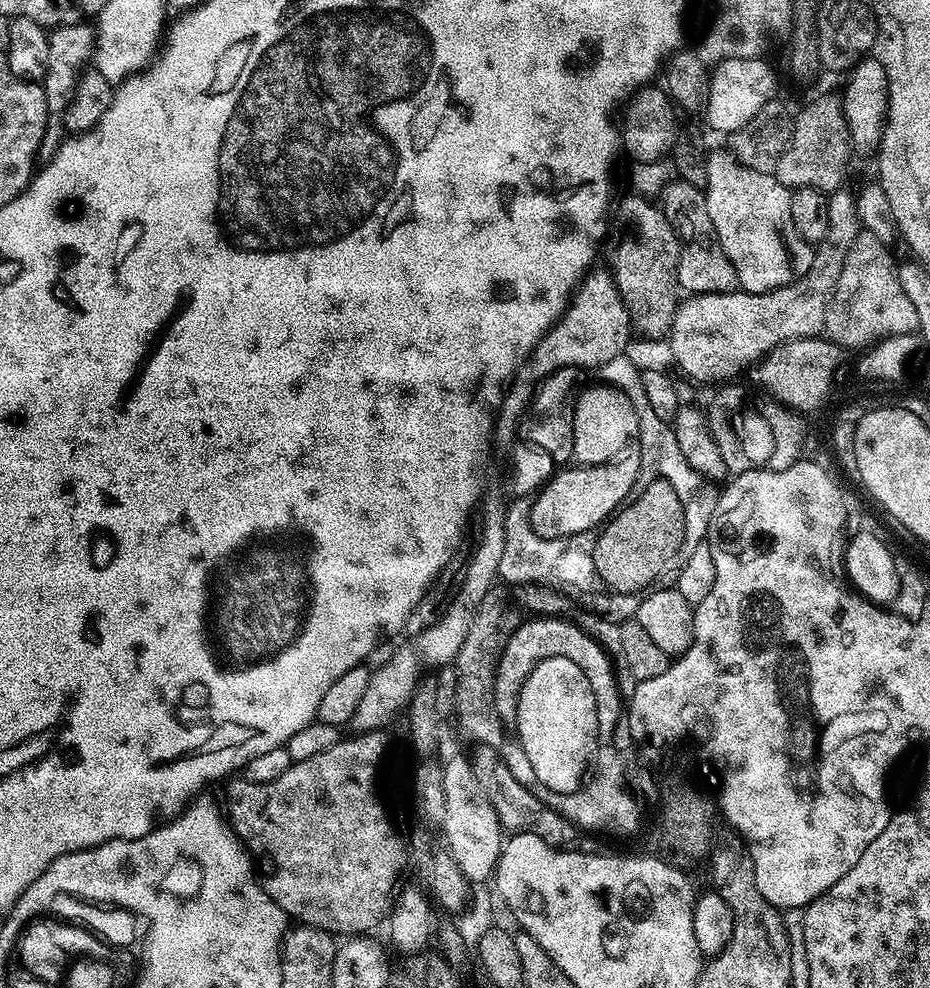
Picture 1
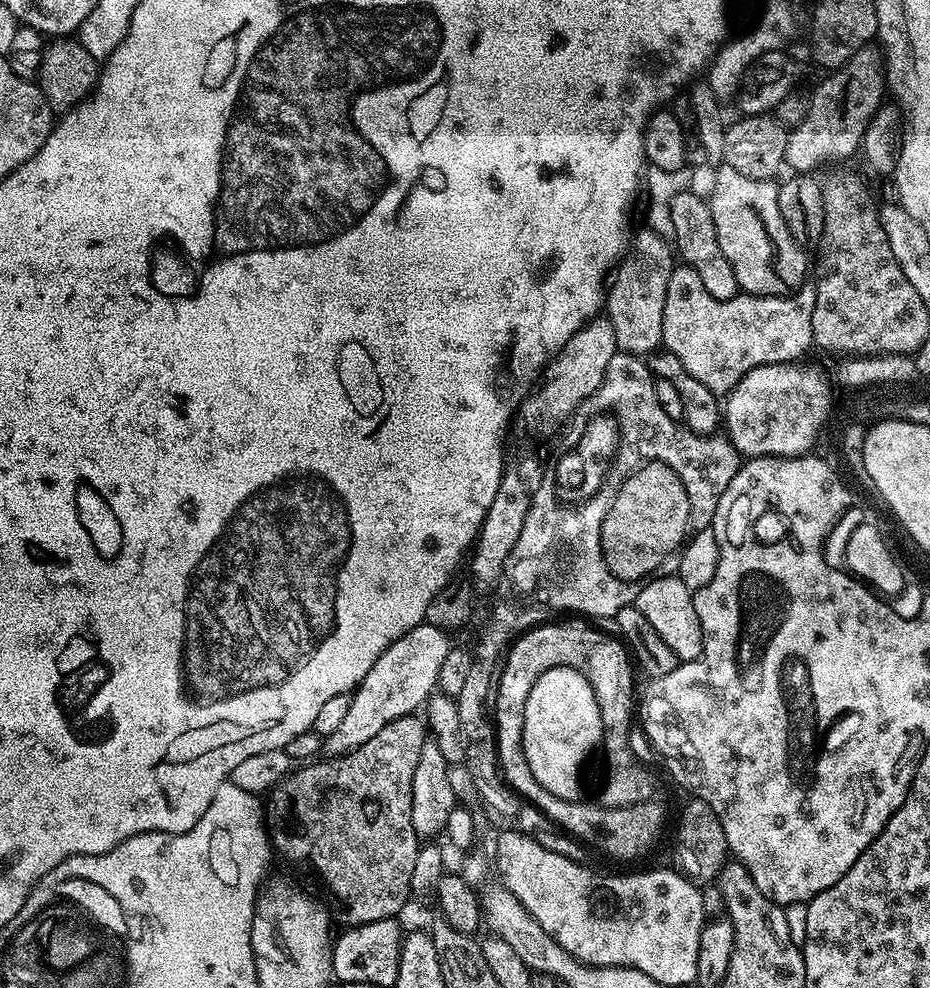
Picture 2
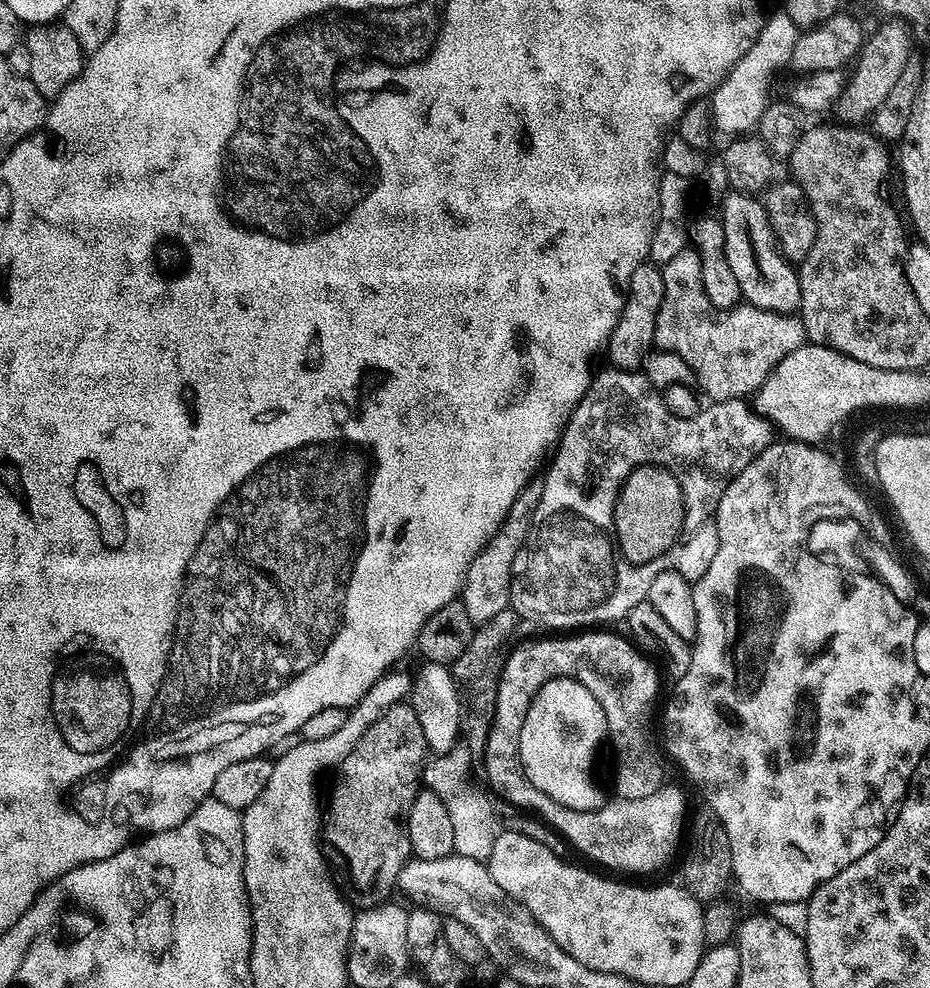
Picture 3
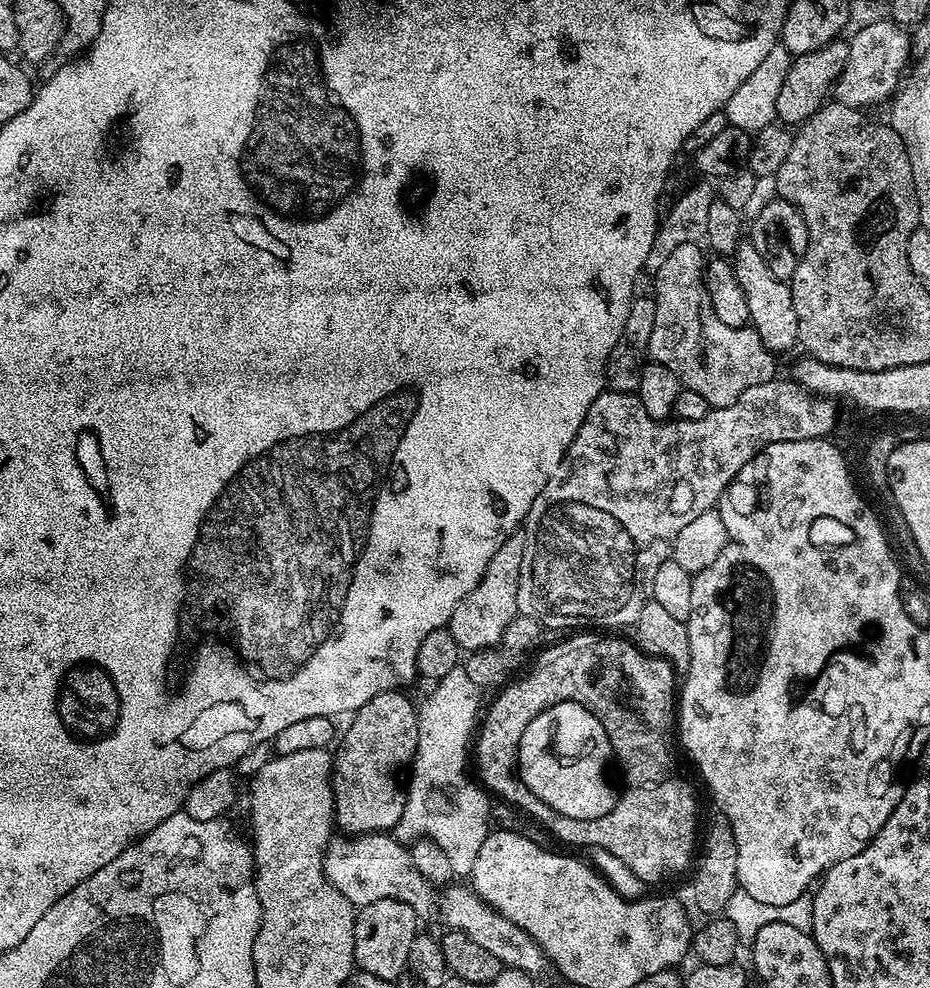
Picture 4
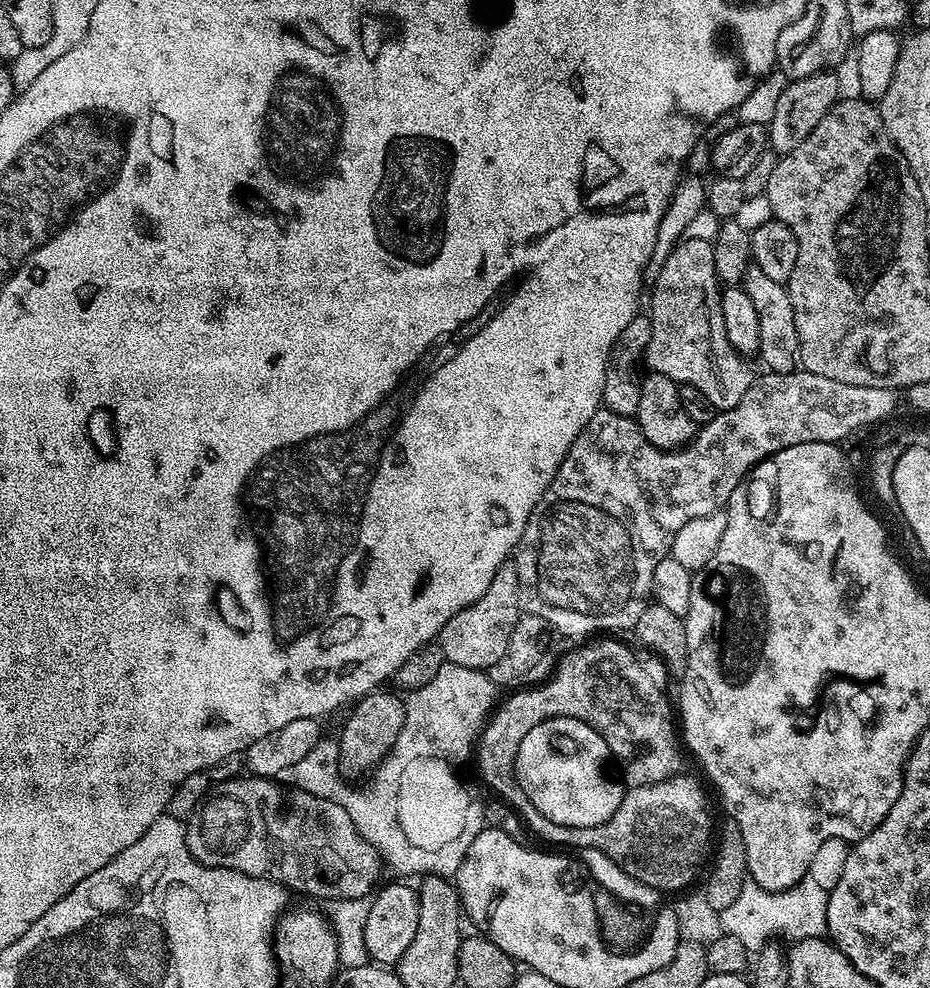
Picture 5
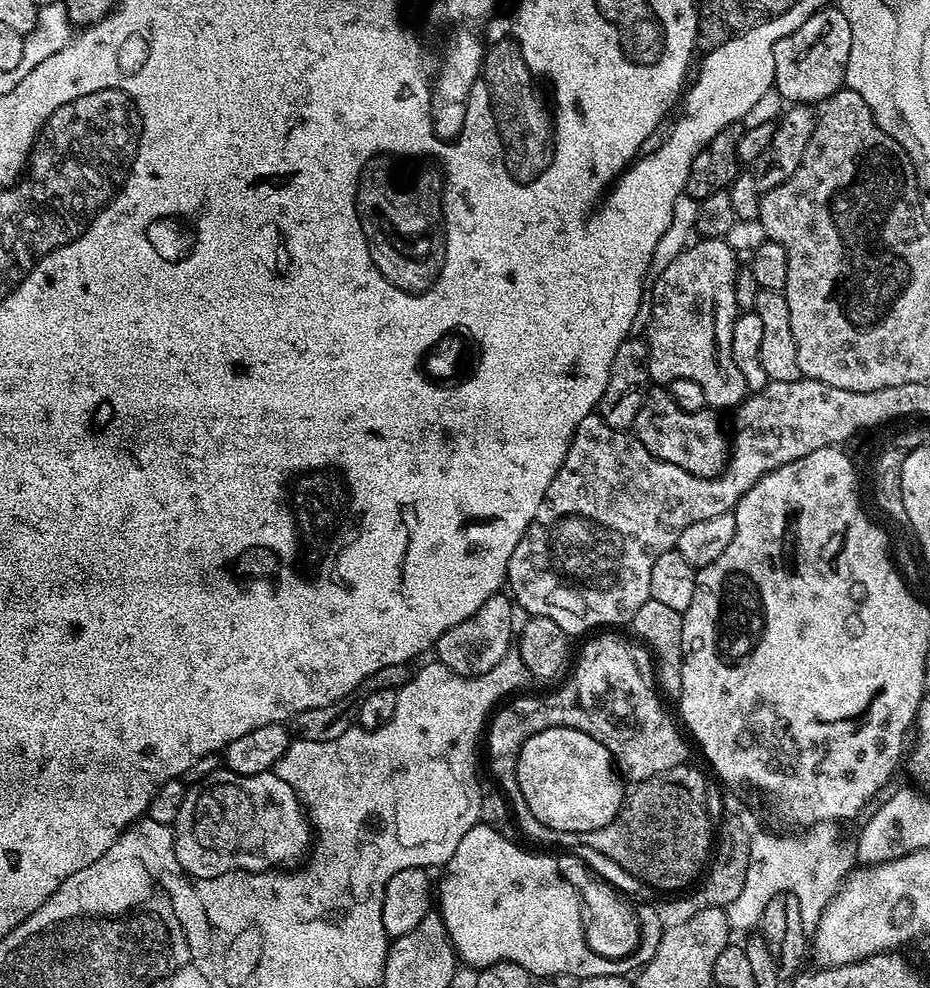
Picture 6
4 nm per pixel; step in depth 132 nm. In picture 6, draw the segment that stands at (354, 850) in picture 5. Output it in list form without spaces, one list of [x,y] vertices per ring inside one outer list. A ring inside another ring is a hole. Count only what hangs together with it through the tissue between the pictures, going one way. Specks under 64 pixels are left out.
[[[219,770],[211,773],[200,783],[191,785],[185,791],[182,798],[182,810],[178,810],[178,818],[174,825],[174,839],[176,841],[176,857],[184,871],[189,876],[194,876],[198,880],[209,880],[218,878],[222,874],[231,872],[267,872],[269,870],[279,869],[281,866],[292,866],[295,860],[300,860],[304,855],[309,855],[310,849],[314,844],[314,829],[308,819],[308,813],[303,804],[300,803],[299,795],[282,778],[278,778],[275,771],[263,772],[262,774],[250,774],[249,776],[239,776],[237,772]]]

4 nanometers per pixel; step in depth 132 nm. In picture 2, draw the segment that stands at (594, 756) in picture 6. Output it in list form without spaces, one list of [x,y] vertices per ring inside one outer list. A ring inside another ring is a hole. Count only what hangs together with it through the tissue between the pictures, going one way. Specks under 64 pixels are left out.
[[[558,666],[554,670],[546,670],[542,678],[530,690],[530,698],[524,707],[524,749],[526,762],[538,778],[538,782],[550,794],[557,795],[560,800],[580,800],[580,767],[584,759],[592,752],[592,747],[601,743],[603,734],[602,714],[598,710],[598,698],[594,698],[594,690],[590,682],[578,670]]]

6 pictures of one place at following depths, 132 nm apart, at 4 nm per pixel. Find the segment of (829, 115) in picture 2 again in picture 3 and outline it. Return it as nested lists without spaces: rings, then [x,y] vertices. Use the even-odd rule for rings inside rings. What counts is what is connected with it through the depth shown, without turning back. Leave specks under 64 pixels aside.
[[[888,18],[885,24],[877,26],[861,44],[859,53],[854,61],[854,67],[847,77],[844,90],[834,105],[839,119],[849,126],[859,125],[867,121],[885,101],[886,94],[897,84],[905,69],[906,60],[914,50],[912,32],[907,23],[899,18]],[[856,68],[856,69],[855,69]],[[865,119],[865,120],[864,120]],[[864,120],[864,121],[860,121]]]

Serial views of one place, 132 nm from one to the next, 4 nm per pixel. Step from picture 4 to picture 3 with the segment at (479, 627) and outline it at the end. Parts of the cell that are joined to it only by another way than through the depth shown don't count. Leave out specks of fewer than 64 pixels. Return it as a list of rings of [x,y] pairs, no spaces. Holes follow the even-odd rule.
[[[530,482],[520,491],[518,498],[514,498],[514,506],[510,506],[500,529],[488,539],[488,545],[476,555],[474,562],[470,562],[468,577],[464,579],[462,589],[462,603],[466,606],[466,614],[470,614],[473,625],[479,626],[490,622],[494,614],[509,608],[514,558],[526,542],[532,515],[538,502],[542,502],[542,483]]]

